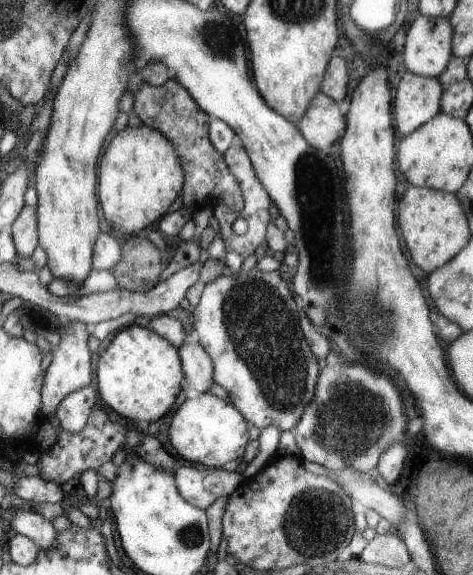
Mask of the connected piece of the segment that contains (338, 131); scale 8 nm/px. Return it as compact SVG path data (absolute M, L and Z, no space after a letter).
M322 93L316 94L306 115L302 115L298 123L304 139L316 149L330 147L336 139L341 140L346 126L347 117L340 112L338 103Z

